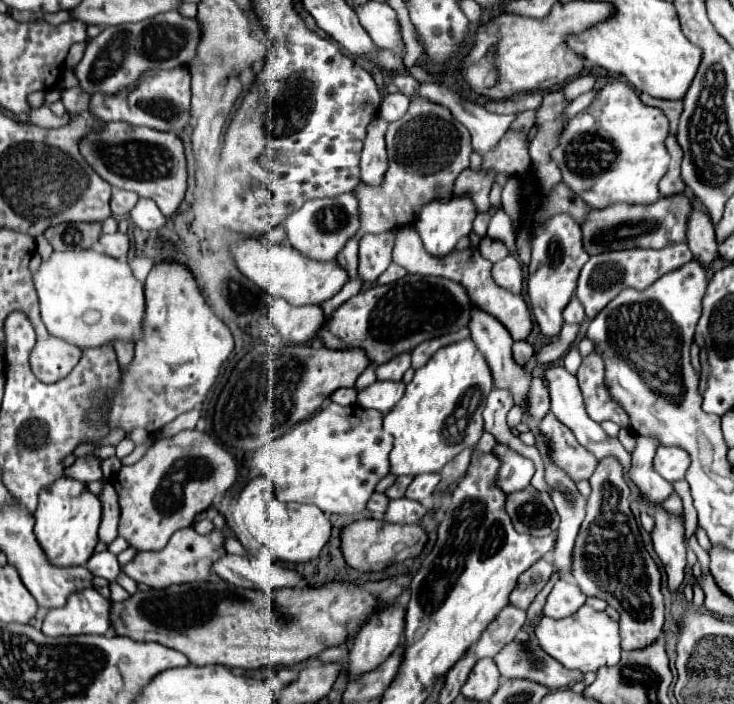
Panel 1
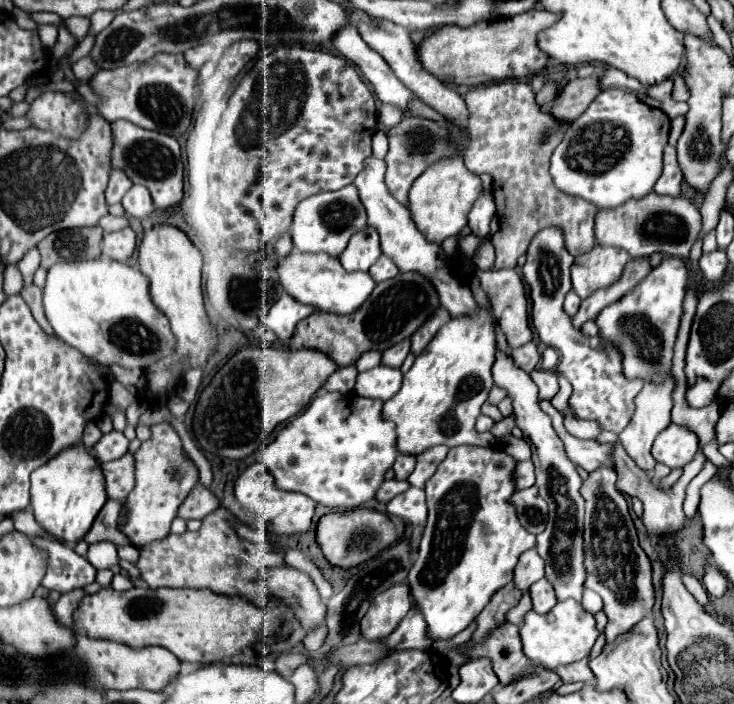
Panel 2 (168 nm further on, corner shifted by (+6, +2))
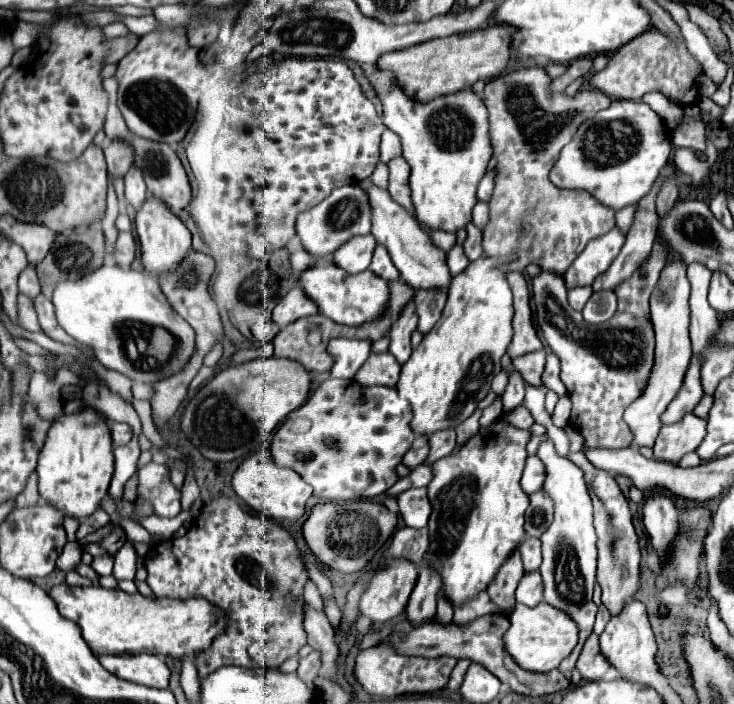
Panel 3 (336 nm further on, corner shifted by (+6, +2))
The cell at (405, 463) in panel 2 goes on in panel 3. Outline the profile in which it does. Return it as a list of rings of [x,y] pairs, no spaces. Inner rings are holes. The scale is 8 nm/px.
[[[416,437],[414,439],[414,443],[412,443],[412,447],[408,449],[408,453],[404,455],[404,459],[402,459],[402,463],[408,467],[408,469],[416,469],[418,465],[422,465],[424,463],[424,459],[426,459],[426,455],[428,455],[428,437]]]

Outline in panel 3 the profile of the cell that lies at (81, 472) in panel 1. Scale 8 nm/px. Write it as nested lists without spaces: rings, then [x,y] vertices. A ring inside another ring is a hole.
[[[110,423],[110,433],[112,433],[114,447],[128,445],[128,441],[132,439],[132,427],[126,423]]]

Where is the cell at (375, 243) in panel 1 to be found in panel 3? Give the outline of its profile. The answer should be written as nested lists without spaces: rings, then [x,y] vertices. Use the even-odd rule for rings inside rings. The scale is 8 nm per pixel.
[[[370,233],[364,235],[364,237],[352,237],[352,241],[344,243],[334,253],[334,261],[346,273],[356,275],[356,273],[368,269],[374,249],[376,249],[376,241],[374,241],[374,237]]]

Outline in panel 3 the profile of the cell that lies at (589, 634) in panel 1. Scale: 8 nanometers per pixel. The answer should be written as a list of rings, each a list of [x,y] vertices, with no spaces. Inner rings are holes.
[[[540,603],[536,607],[516,605],[514,613],[508,617],[510,629],[504,635],[504,647],[514,657],[514,661],[528,671],[552,671],[562,659],[572,653],[572,647],[578,643],[578,629],[572,617],[562,609],[556,609],[548,603]]]

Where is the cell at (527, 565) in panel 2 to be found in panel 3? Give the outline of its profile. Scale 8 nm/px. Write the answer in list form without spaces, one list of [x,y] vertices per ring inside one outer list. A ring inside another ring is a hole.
[[[526,537],[524,543],[520,545],[520,557],[524,563],[524,571],[532,573],[538,571],[540,567],[540,541],[536,537]]]

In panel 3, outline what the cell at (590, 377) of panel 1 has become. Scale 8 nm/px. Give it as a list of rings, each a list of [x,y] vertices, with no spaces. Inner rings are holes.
[[[654,243],[650,259],[614,290],[618,303],[616,315],[602,325],[582,327],[582,320],[574,321],[574,311],[568,305],[568,289],[562,275],[540,269],[532,279],[536,321],[548,347],[560,359],[560,379],[572,399],[570,425],[584,435],[588,449],[618,449],[628,447],[632,441],[632,433],[622,415],[624,409],[644,391],[654,363],[654,333],[648,319],[648,299],[660,279],[660,269],[666,265],[666,255],[668,249],[662,243]]]

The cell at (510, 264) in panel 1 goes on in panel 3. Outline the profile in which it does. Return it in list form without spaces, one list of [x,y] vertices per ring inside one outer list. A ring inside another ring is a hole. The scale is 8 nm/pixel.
[[[468,223],[466,225],[468,229],[468,237],[464,241],[464,253],[470,261],[476,261],[484,255],[484,249],[482,249],[482,231],[478,227],[474,227],[474,223]]]

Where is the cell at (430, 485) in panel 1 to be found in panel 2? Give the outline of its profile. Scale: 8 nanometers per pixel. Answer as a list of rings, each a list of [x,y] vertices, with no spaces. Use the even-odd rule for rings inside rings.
[[[436,445],[432,449],[426,449],[424,453],[418,455],[418,463],[416,463],[416,469],[414,473],[408,477],[408,481],[414,485],[414,487],[424,487],[424,483],[436,473],[438,465],[444,461],[448,453],[448,447],[446,445]]]

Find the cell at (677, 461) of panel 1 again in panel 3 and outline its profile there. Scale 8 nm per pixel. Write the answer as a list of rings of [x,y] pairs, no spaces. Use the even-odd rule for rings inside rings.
[[[688,413],[684,419],[672,425],[664,425],[654,443],[654,455],[658,461],[678,463],[686,453],[694,451],[706,435],[706,421]]]

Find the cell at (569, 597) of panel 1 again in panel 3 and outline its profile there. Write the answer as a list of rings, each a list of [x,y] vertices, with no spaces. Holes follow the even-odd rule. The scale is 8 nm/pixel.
[[[538,571],[534,573],[524,573],[518,589],[516,589],[516,601],[522,603],[522,605],[528,605],[528,607],[534,607],[536,603],[542,603],[542,595],[544,595],[544,589],[542,589],[542,577]]]

